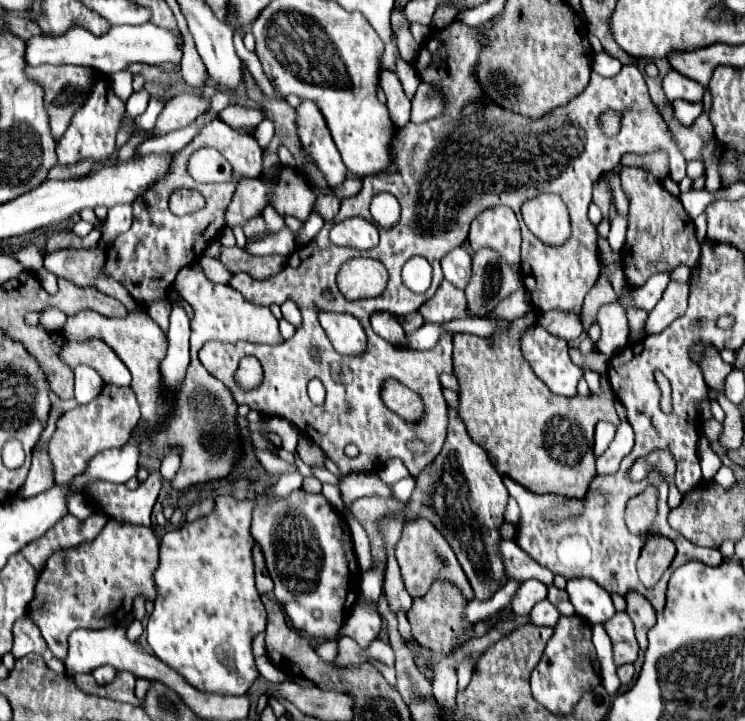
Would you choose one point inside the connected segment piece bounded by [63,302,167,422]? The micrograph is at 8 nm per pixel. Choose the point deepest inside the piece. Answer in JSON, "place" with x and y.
{"place":[137,340]}

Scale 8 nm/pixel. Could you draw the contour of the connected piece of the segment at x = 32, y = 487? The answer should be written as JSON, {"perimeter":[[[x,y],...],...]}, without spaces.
{"perimeter":[[[47,448],[33,450],[33,464],[31,472],[27,476],[25,486],[19,490],[21,496],[35,496],[41,494],[43,490],[49,490],[53,486],[53,474],[51,474],[51,462],[47,456]]]}

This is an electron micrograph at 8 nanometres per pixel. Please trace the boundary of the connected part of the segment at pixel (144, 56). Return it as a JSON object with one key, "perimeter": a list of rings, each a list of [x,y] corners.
{"perimeter":[[[151,22],[143,26],[113,26],[107,34],[93,36],[89,30],[83,28],[71,28],[63,36],[35,36],[27,42],[27,54],[25,60],[31,66],[39,64],[79,64],[95,68],[103,74],[113,74],[123,70],[125,66],[133,62],[145,62],[145,64],[161,64],[161,62],[179,62],[181,60],[181,46],[177,44],[177,38],[159,26],[153,26]]]}

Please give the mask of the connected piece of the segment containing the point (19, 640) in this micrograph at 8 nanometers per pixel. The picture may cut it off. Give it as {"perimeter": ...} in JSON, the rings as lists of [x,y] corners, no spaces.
{"perimeter":[[[25,616],[25,618],[19,618],[15,622],[15,626],[13,626],[13,648],[11,648],[11,654],[15,656],[15,660],[19,660],[19,658],[27,656],[29,652],[39,654],[53,672],[65,674],[63,662],[51,654],[51,650],[47,648],[43,636],[39,634],[39,628],[33,626],[33,622]]]}

